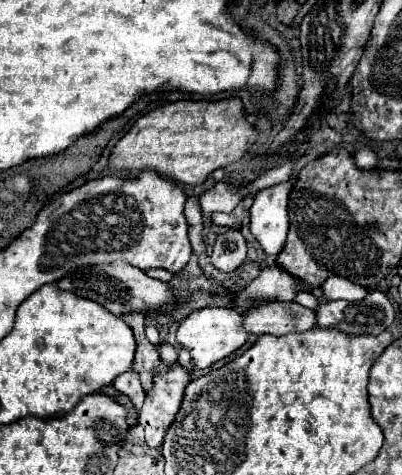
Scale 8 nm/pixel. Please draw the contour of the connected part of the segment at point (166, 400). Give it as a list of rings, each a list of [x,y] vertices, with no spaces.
[[[159,364],[153,390],[145,396],[139,412],[139,424],[145,428],[149,448],[159,448],[163,444],[163,436],[175,418],[175,410],[179,410],[183,390],[187,382],[191,382],[191,372],[193,368],[181,368],[179,364]]]

